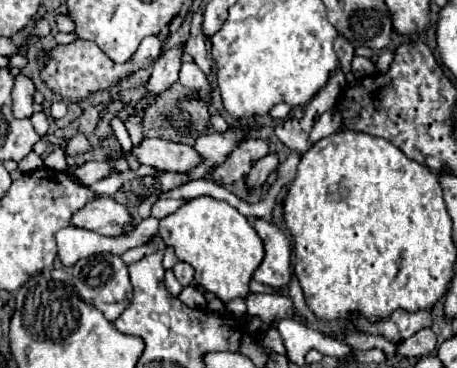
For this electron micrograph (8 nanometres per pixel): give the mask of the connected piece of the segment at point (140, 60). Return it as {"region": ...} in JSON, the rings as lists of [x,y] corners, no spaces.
{"region":[[[154,34],[150,38],[144,38],[144,42],[140,44],[140,48],[136,50],[136,54],[132,56],[132,60],[124,62],[124,64],[114,64],[94,42],[86,42],[86,40],[74,40],[72,44],[66,46],[56,46],[48,64],[42,70],[42,80],[56,92],[60,92],[64,98],[78,102],[82,98],[86,98],[90,92],[102,90],[114,82],[120,82],[124,76],[128,76],[130,72],[136,72],[138,68],[148,66],[150,62],[158,60],[162,54],[164,42],[162,36]]]}

